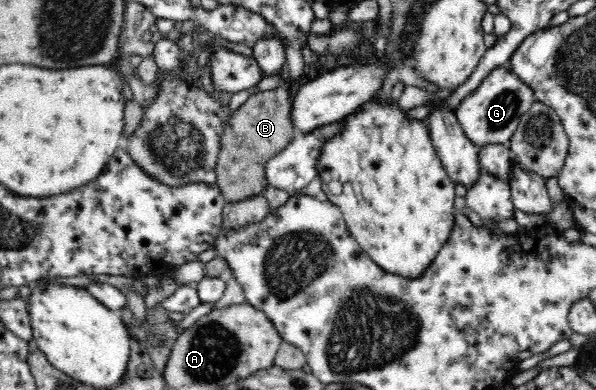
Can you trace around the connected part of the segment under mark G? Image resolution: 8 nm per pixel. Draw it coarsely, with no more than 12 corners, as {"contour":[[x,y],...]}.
{"contour":[[508,62],[454,112],[479,147],[509,142],[535,100]]}

